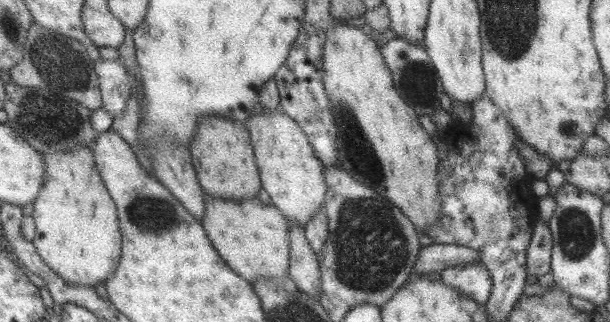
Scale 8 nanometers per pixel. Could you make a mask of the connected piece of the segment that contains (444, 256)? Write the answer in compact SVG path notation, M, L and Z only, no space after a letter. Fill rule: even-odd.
M424 241L414 261L414 275L436 275L451 266L480 261L478 254L468 246Z

